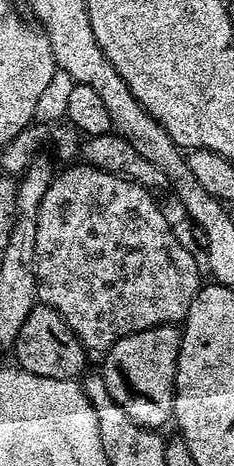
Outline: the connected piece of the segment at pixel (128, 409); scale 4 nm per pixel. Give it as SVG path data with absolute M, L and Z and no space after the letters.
M161 324L155 328L140 330L120 338L105 353L106 361L100 368L100 374L104 378L108 394L112 394L112 398L120 406L120 410L124 410L124 414L128 414L128 418L132 418L132 422L155 430L165 429L165 424L171 423L174 414L174 379L178 369L178 351L181 341L181 331L175 325Z

